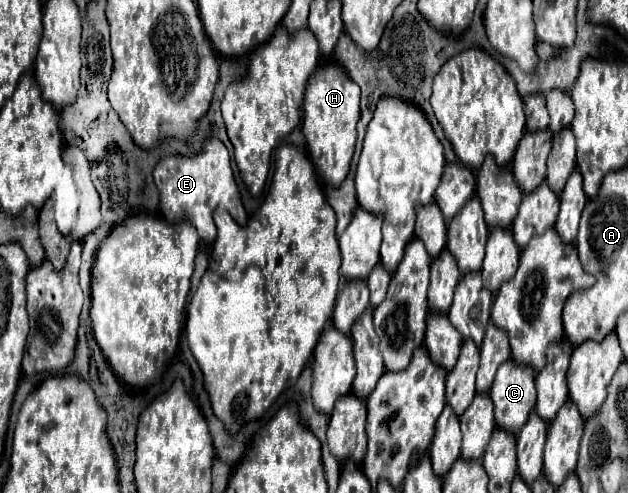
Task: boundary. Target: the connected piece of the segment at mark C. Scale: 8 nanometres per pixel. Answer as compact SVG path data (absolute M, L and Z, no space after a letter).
M507 360L497 372L489 396L495 404L497 428L517 434L535 408L535 376Z

